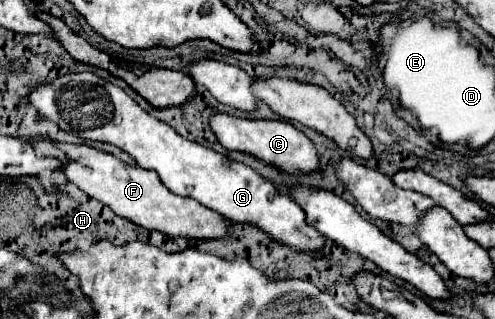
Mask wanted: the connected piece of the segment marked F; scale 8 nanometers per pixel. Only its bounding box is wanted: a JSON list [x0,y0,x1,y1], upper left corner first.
[33,139,231,239]

